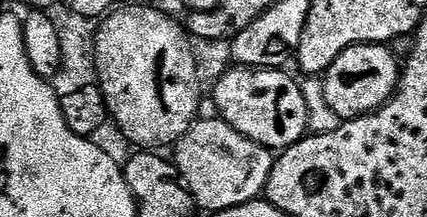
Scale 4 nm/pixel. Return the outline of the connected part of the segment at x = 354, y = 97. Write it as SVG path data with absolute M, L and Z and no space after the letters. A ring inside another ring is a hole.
M356 43L354 47L343 49L339 57L324 72L327 104L338 114L342 121L358 119L361 115L370 115L382 105L388 103L397 85L401 81L402 64L397 63L388 46L379 43Z

